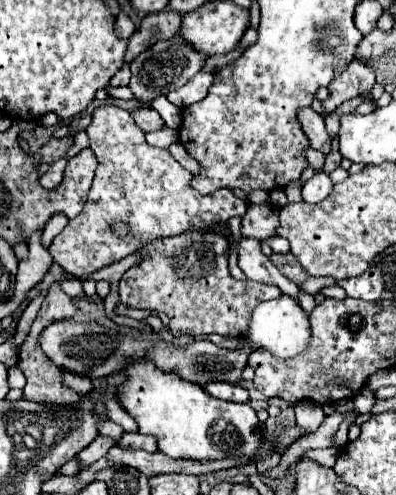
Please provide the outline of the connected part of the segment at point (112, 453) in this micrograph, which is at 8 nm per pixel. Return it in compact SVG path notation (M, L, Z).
M113 446L107 454L107 458L115 464L125 464L131 468L137 468L139 472L147 474L147 478L155 474L173 474L173 472L183 472L183 474L209 474L217 470L227 470L235 468L235 462L223 460L223 462L187 462L187 460L173 460L171 456L163 452L143 452L143 450L123 450L119 446Z

